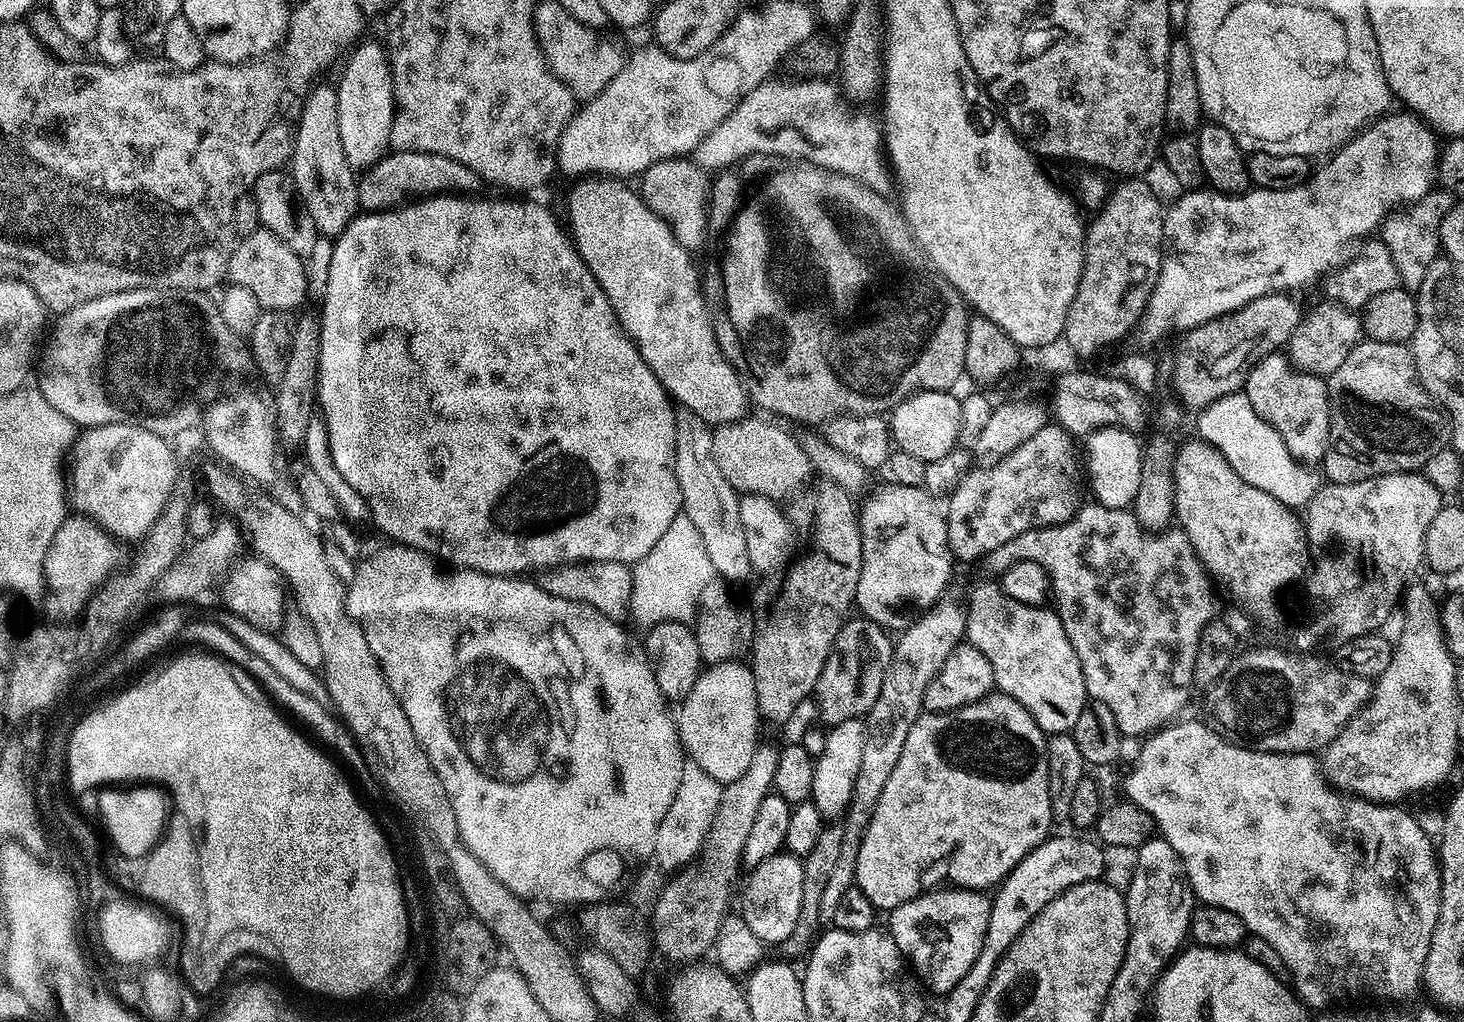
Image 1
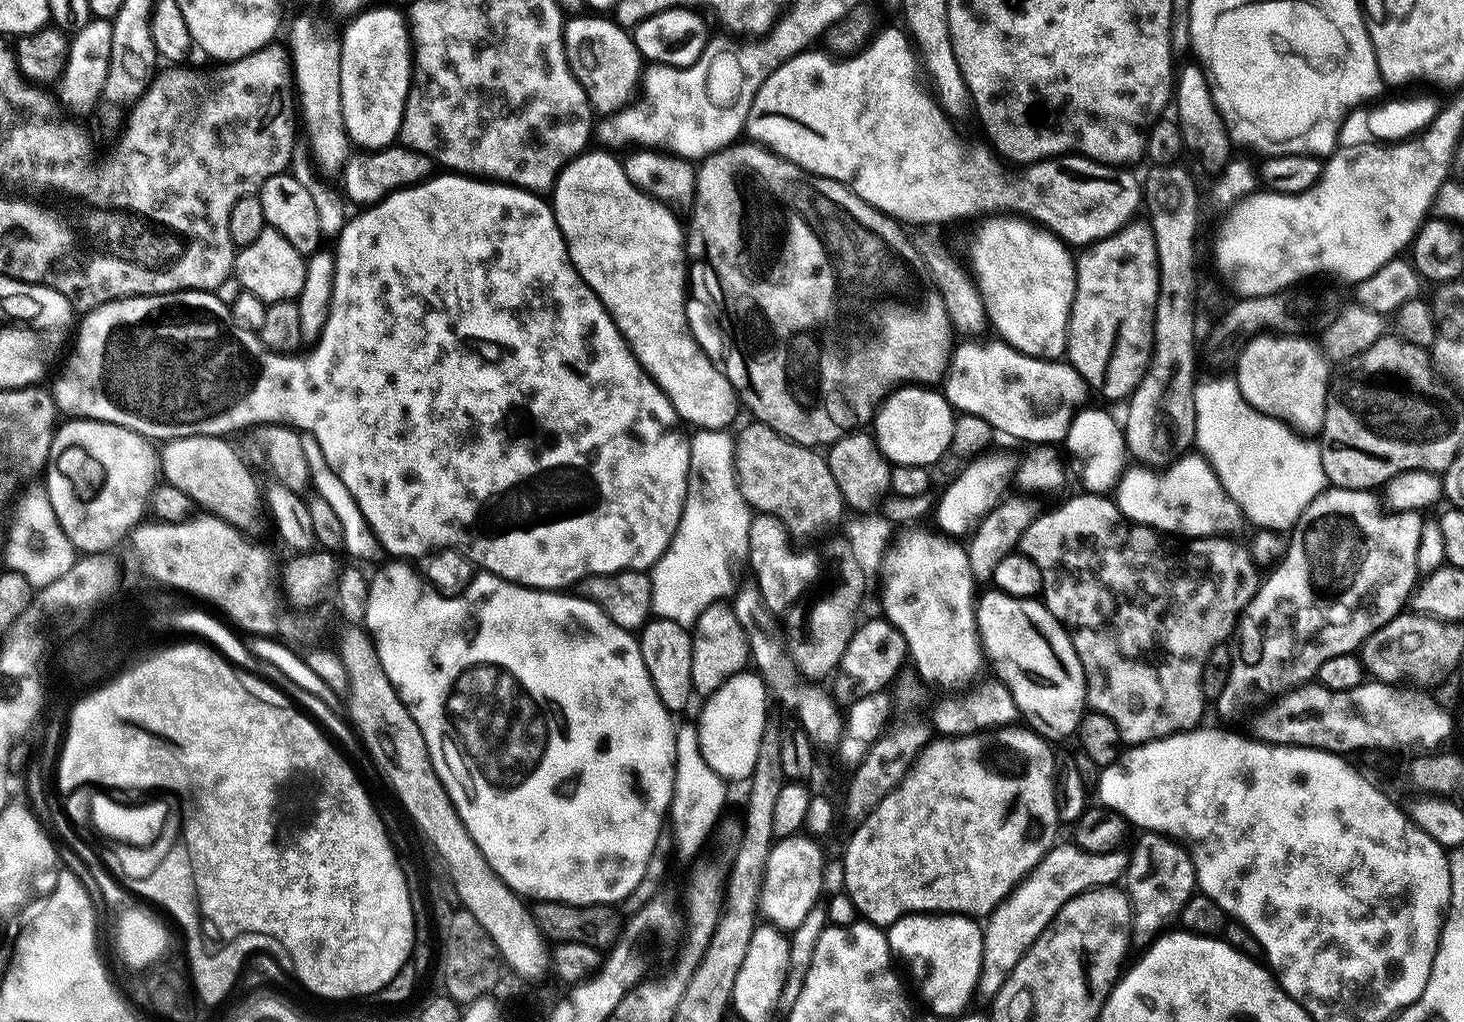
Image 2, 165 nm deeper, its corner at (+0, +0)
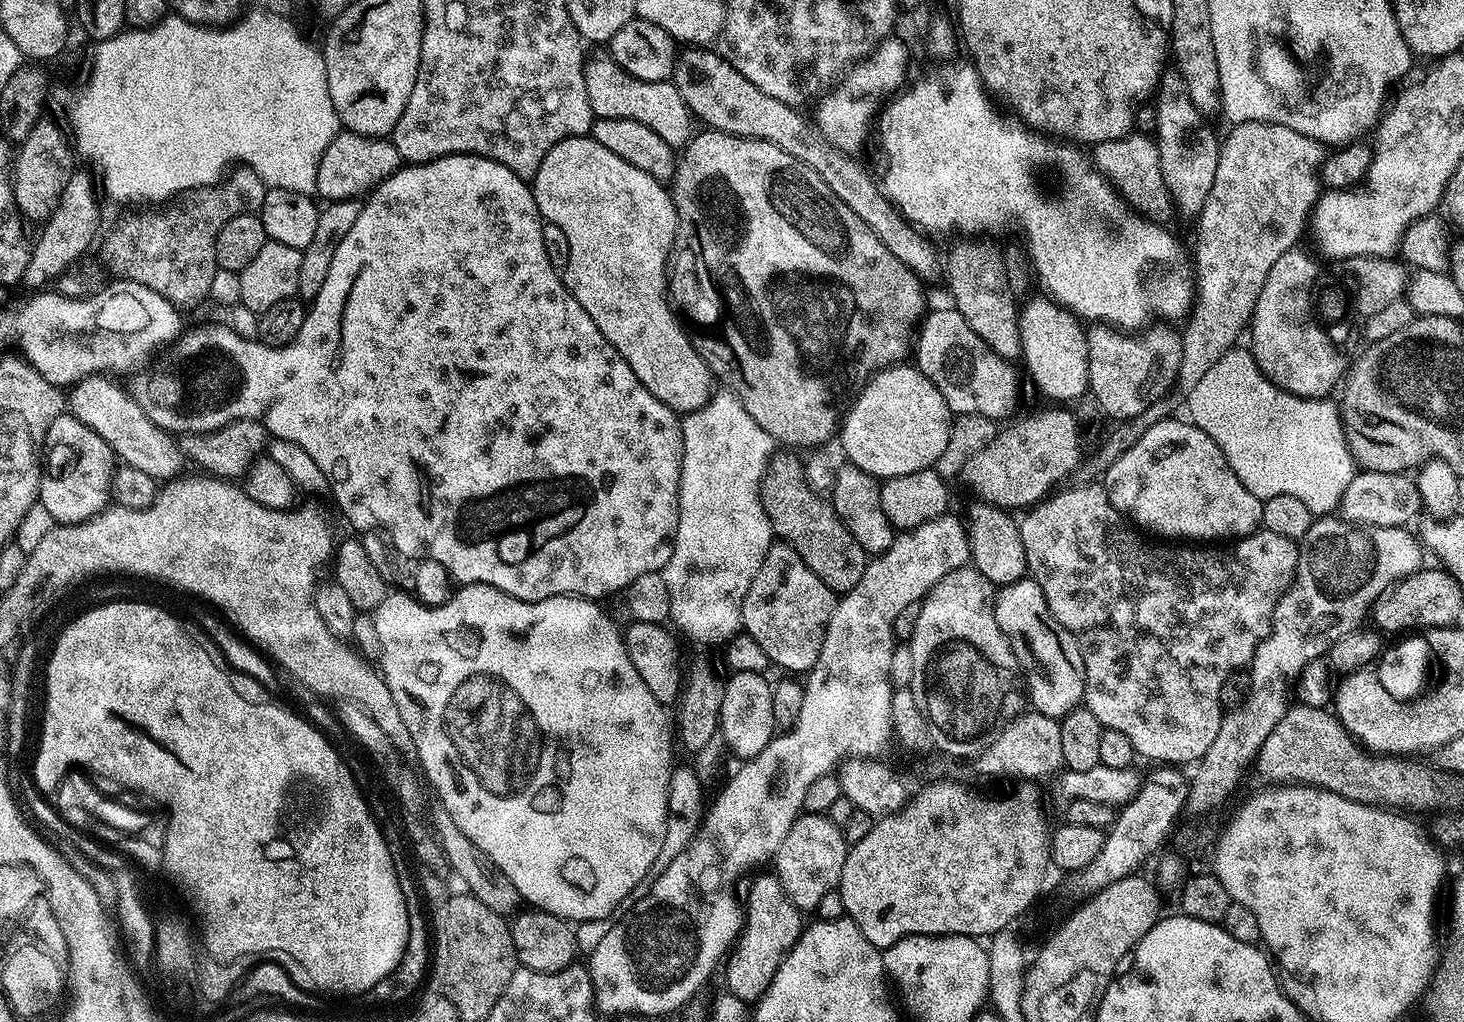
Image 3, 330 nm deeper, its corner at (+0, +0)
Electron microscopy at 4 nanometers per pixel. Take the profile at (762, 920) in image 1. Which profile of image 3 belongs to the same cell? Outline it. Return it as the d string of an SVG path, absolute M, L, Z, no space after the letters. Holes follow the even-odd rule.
M801 814L794 826L790 826L790 834L782 838L782 846L778 846L774 857L774 874L801 913L811 913L825 894L839 889L842 866L850 847L849 841L844 841L844 835L826 814Z

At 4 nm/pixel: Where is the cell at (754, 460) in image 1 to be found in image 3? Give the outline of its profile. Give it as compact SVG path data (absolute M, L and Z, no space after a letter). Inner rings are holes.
M788 470L782 474L776 475L775 478L772 478L772 476L765 477L763 484L761 485L761 500L763 502L763 508L766 510L768 521L771 522L773 535L777 539L780 539L783 543L791 545L792 548L798 548L798 550L800 550L800 558L806 562L806 566L808 566L810 570L814 571L814 574L817 574L819 580L825 582L826 586L831 589L832 592L841 596L848 593L858 584L859 579L862 578L862 574L865 573L865 566L868 561L867 552L864 551L864 548L861 547L859 543L857 543L856 539L854 539L850 534L845 524L840 520L839 513L835 507L831 503L826 504L823 501L825 499L819 493L811 490L811 488L806 484L805 479L799 474L798 470L797 472L794 470Z

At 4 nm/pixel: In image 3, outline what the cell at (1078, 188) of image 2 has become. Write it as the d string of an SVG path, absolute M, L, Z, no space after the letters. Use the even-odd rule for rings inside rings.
M1133 130L1122 138L1110 138L1110 142L1098 142L1090 152L1090 159L1112 187L1124 197L1129 208L1156 224L1167 225L1174 213L1172 195L1162 178L1162 166L1155 139L1151 135Z

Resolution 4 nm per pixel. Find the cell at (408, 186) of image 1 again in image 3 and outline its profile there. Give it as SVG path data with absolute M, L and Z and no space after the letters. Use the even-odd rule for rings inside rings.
M341 130L330 142L330 146L326 146L318 162L315 195L324 202L355 200L371 193L376 185L392 175L401 164L400 155L391 139Z

